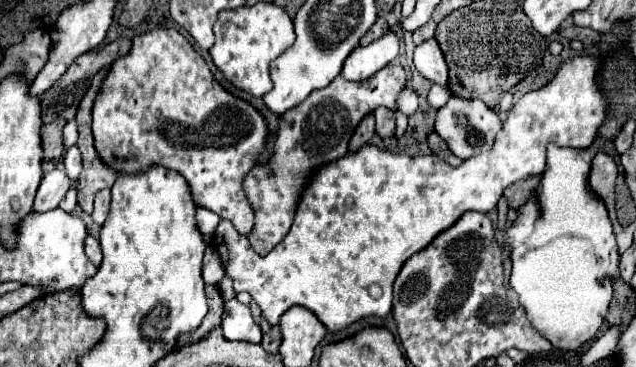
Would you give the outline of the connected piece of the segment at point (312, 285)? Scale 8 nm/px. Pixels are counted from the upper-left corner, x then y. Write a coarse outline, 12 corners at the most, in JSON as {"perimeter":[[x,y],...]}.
{"perimeter":[[599,55],[563,61],[487,153],[365,145],[311,173],[267,255],[211,243],[269,325],[391,311],[403,261],[463,211],[585,149]]}

